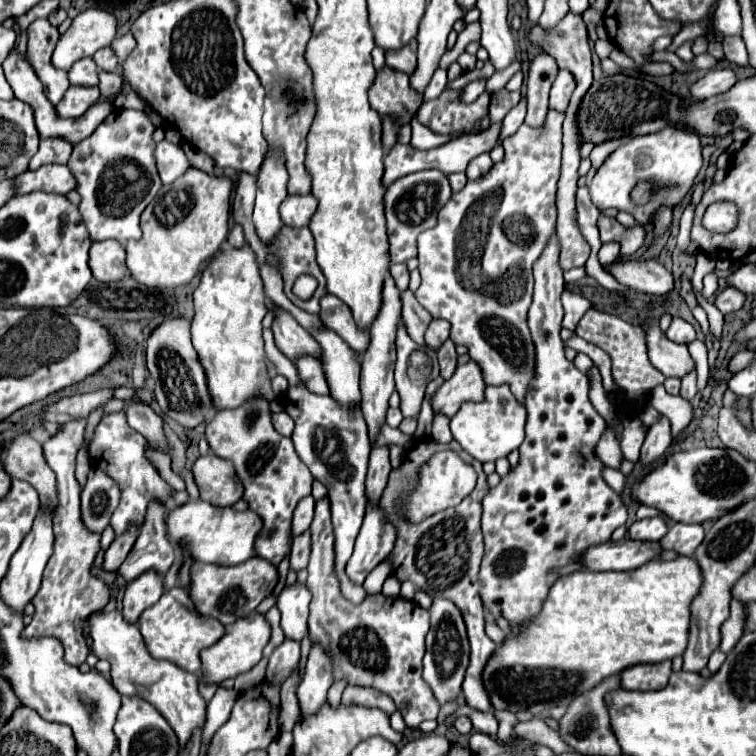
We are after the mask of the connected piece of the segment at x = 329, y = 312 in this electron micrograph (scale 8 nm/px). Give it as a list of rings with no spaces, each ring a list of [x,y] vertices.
[[[326,294],[320,300],[320,306],[322,306],[320,320],[328,328],[334,328],[358,354],[366,352],[368,342],[370,342],[370,334],[356,328],[350,308],[338,296],[334,296],[334,294]]]

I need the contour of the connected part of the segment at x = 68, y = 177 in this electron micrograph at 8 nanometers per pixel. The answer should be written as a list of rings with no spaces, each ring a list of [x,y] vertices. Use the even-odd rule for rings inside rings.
[[[44,164],[38,170],[24,170],[14,178],[14,194],[28,194],[34,190],[66,194],[76,188],[76,180],[66,166]]]

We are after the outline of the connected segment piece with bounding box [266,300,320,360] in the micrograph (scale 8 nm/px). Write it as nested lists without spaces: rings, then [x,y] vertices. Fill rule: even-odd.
[[[272,300],[266,302],[266,308],[270,312],[274,312],[272,332],[274,332],[274,338],[276,338],[276,346],[290,360],[294,360],[300,354],[312,354],[314,358],[318,358],[320,350],[318,350],[316,340],[312,340],[312,336],[296,322],[296,318],[290,312],[276,306]]]

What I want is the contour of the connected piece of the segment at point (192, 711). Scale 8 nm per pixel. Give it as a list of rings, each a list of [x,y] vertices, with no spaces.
[[[120,610],[92,612],[88,616],[88,636],[92,640],[92,654],[98,660],[110,662],[114,688],[122,696],[142,696],[146,702],[150,702],[176,732],[182,752],[192,740],[194,732],[206,724],[206,700],[198,692],[198,674],[190,674],[178,668],[174,662],[150,656],[140,630],[124,622]]]

